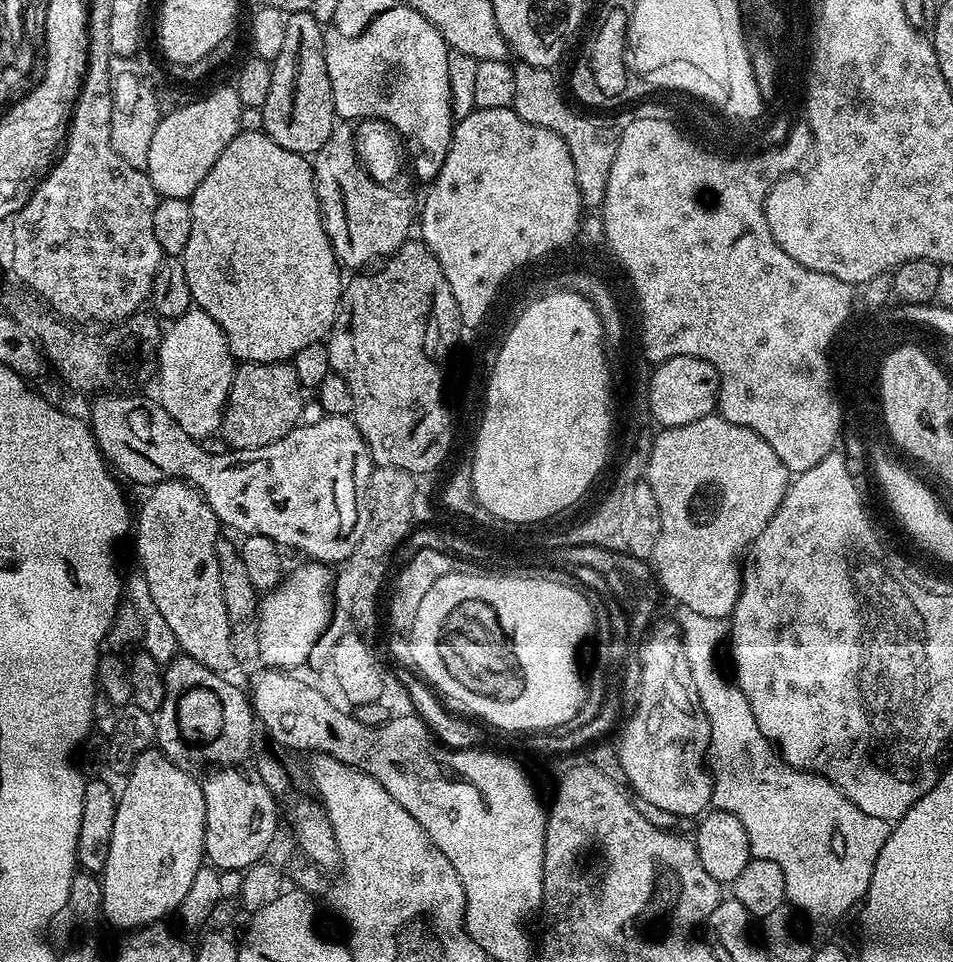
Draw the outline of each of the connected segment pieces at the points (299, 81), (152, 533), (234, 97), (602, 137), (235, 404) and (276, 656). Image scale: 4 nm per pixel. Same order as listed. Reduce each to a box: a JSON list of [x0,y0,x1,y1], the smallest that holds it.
[[262,11,338,157],[134,479,250,689],[146,86,240,200],[512,62,616,209],[222,363,306,450],[256,562,334,670]]

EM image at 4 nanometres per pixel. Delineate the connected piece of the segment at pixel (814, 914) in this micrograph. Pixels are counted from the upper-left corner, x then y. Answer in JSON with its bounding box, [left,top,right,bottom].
[674,607,889,924]

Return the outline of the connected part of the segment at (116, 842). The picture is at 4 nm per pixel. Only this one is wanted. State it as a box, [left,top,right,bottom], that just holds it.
[100,746,206,930]

